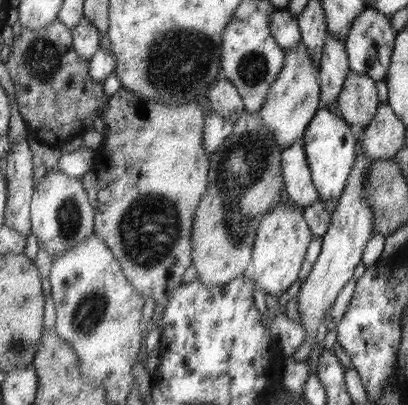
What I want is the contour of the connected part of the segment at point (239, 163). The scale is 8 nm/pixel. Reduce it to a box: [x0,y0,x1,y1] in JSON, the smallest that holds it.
[192,109,285,287]

